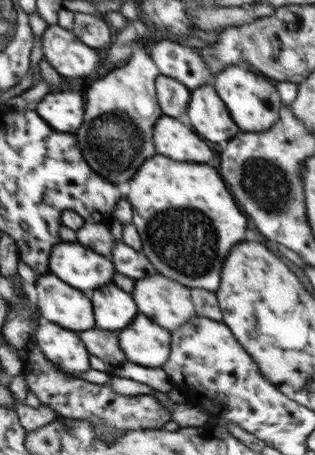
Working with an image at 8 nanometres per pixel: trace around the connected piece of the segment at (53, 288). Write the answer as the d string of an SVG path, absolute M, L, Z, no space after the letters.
M46 275L36 281L38 309L46 321L58 323L66 329L86 331L96 327L90 299L70 285L62 283L56 275Z

